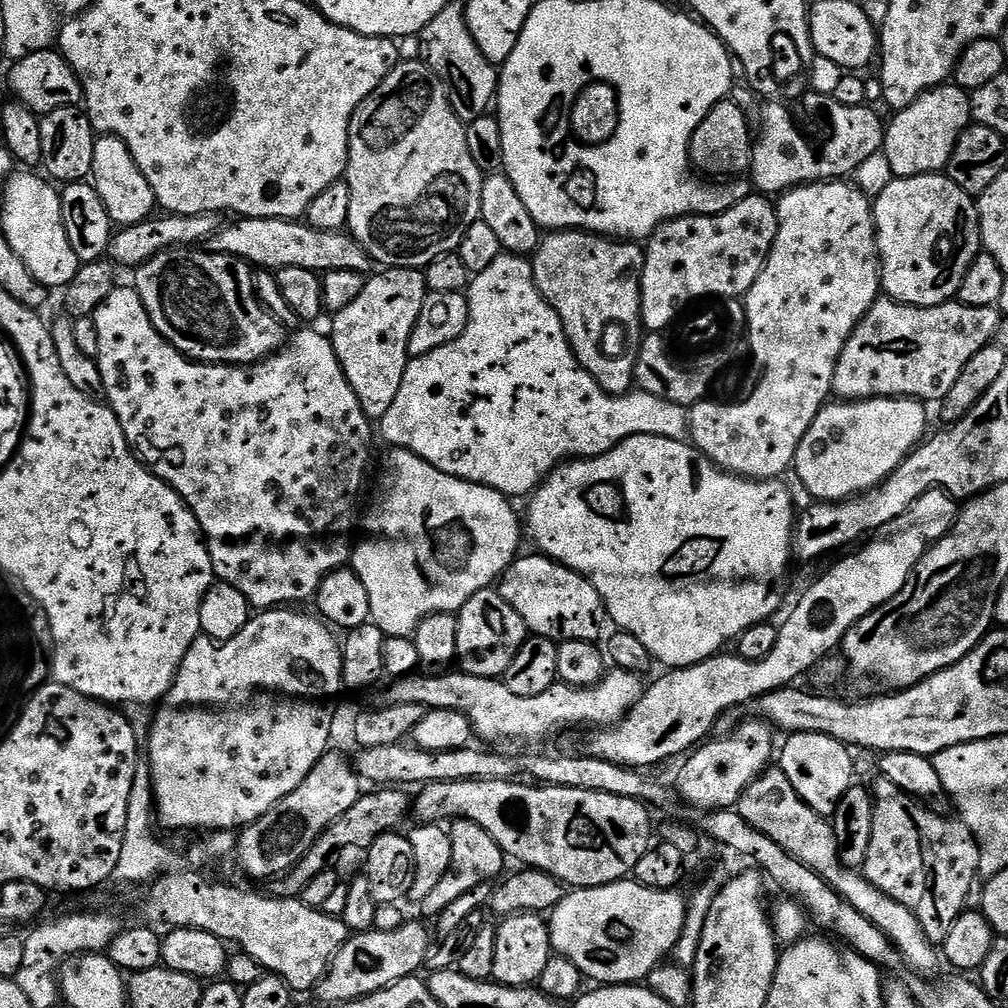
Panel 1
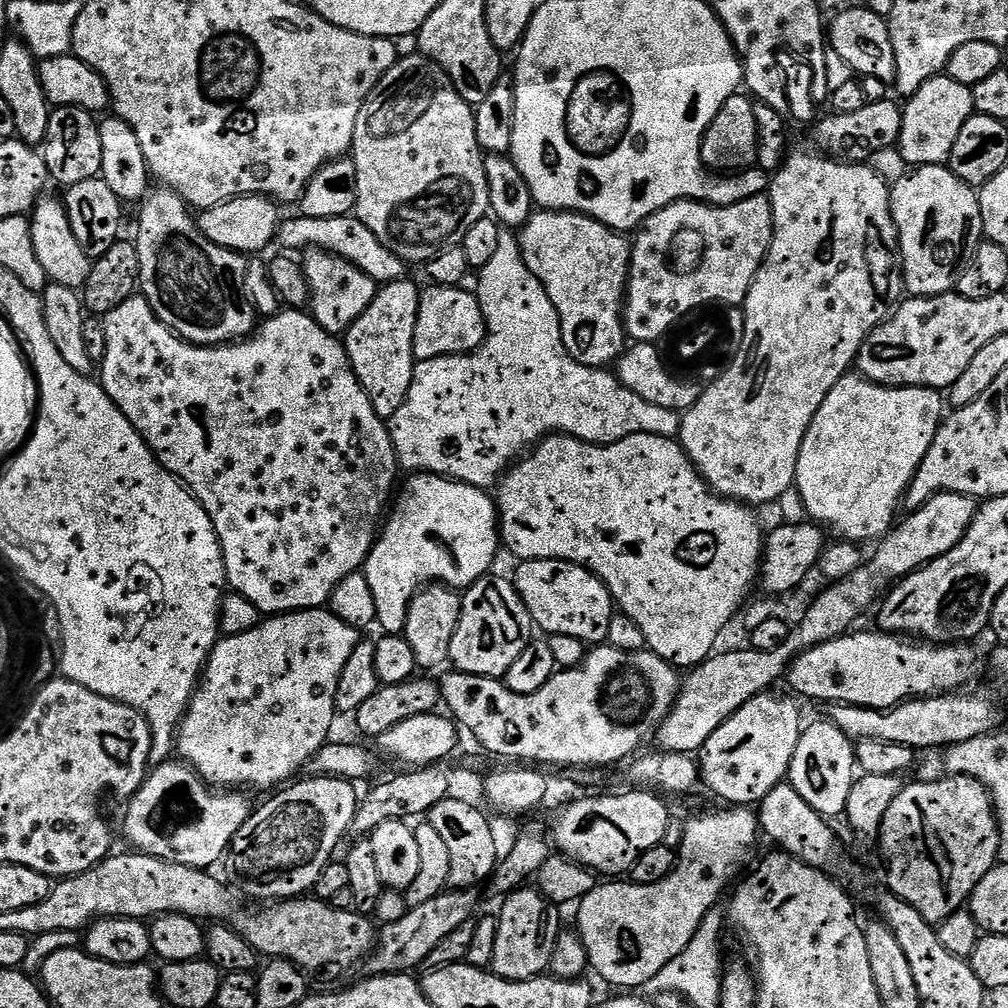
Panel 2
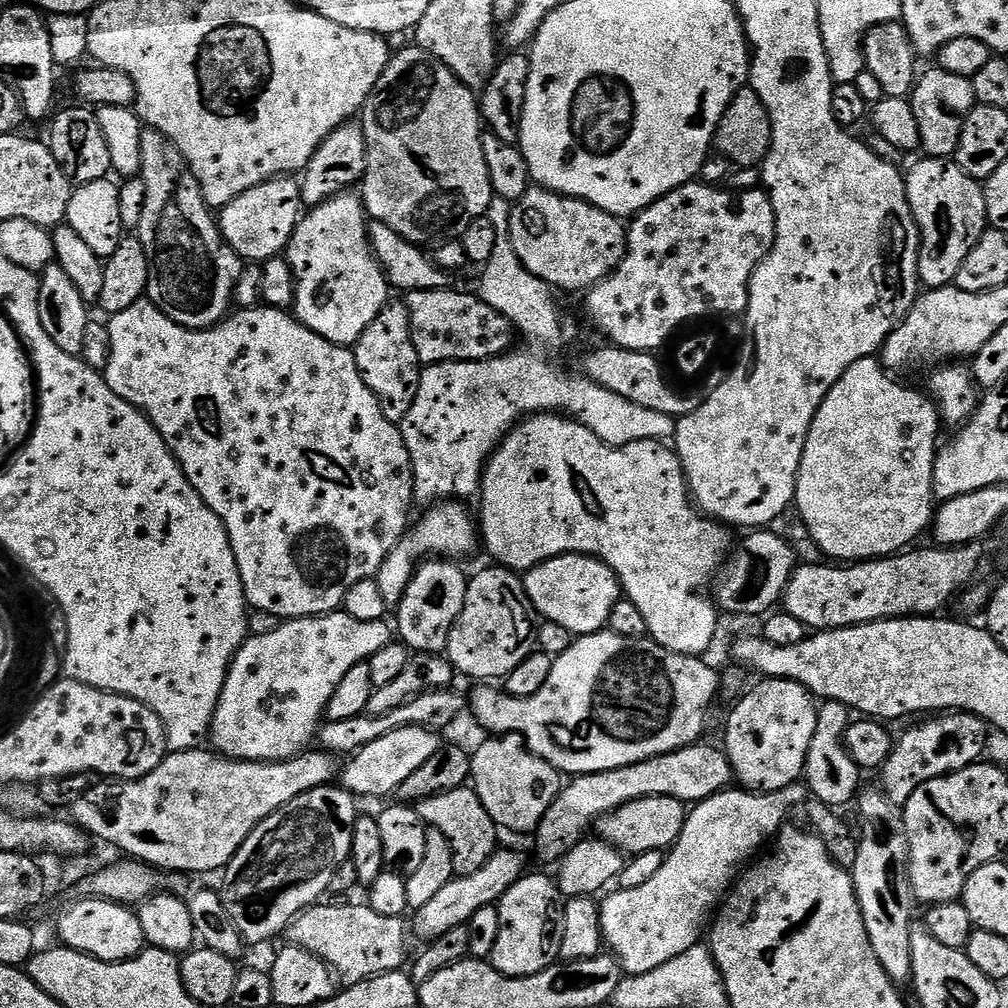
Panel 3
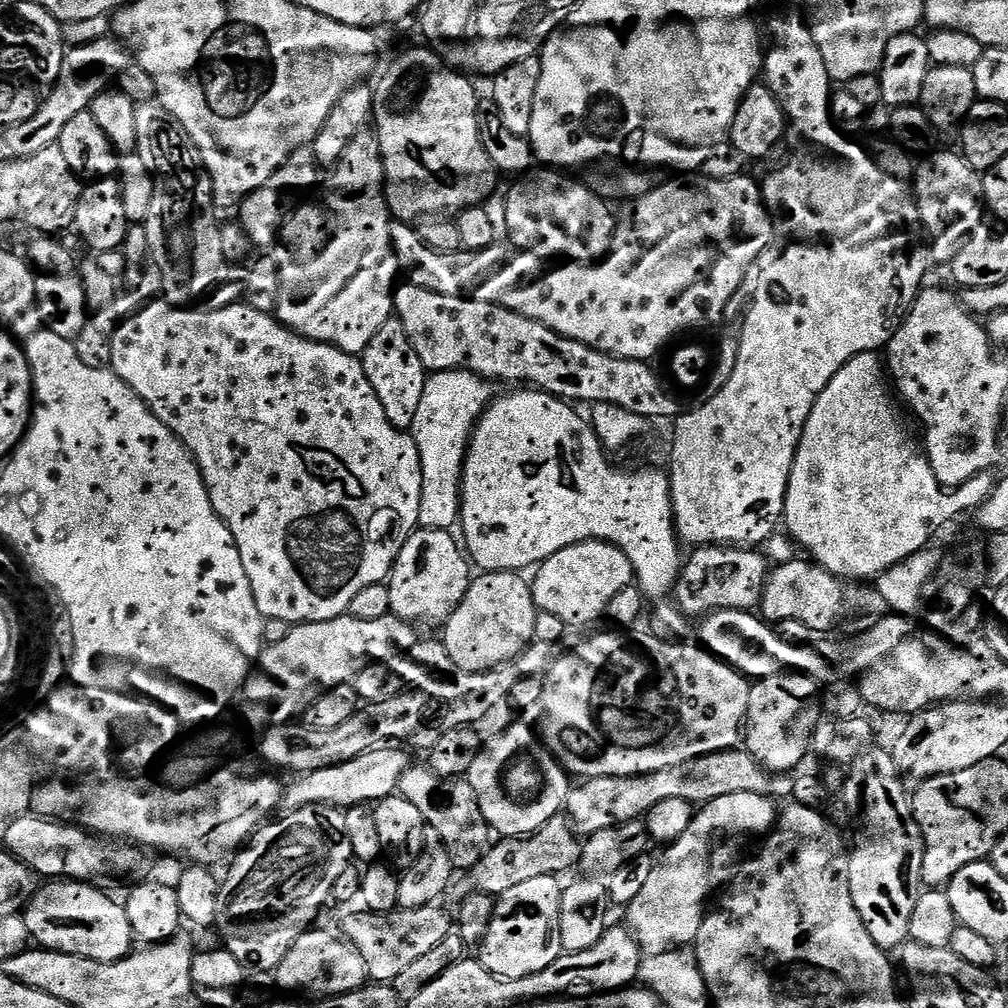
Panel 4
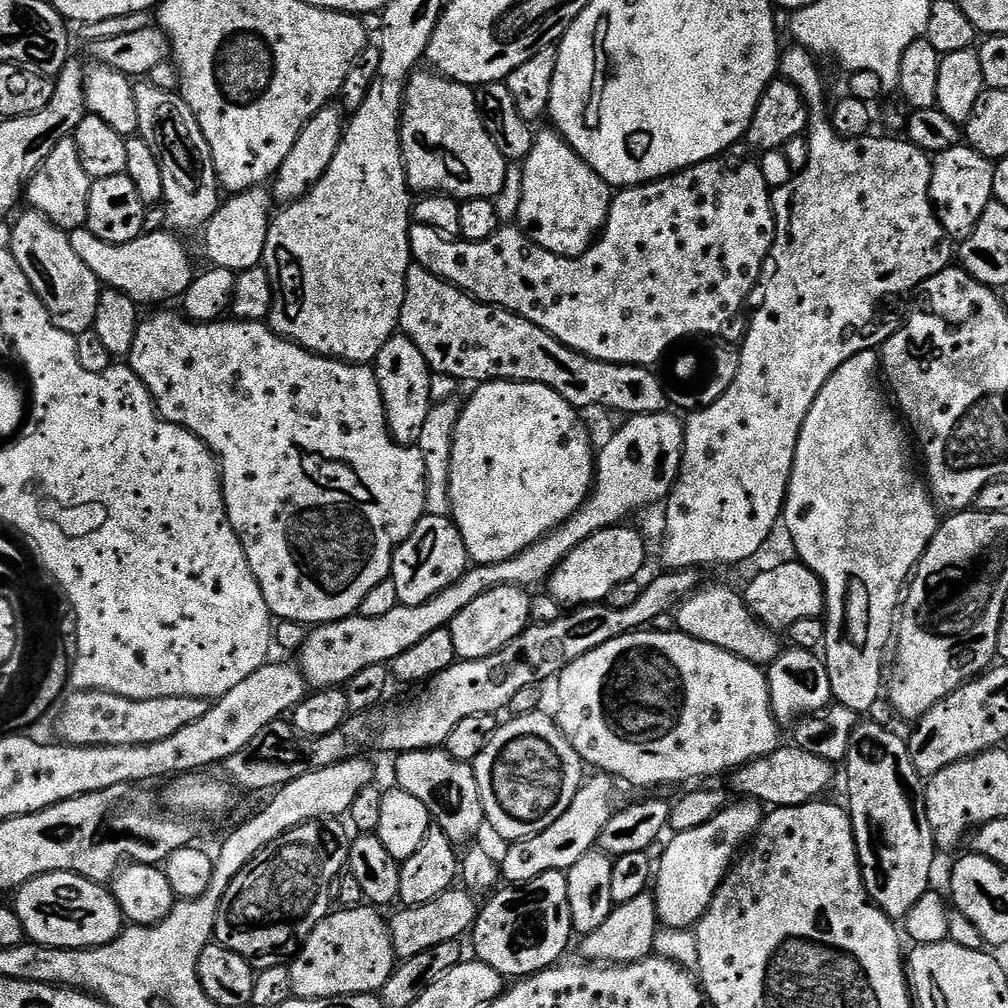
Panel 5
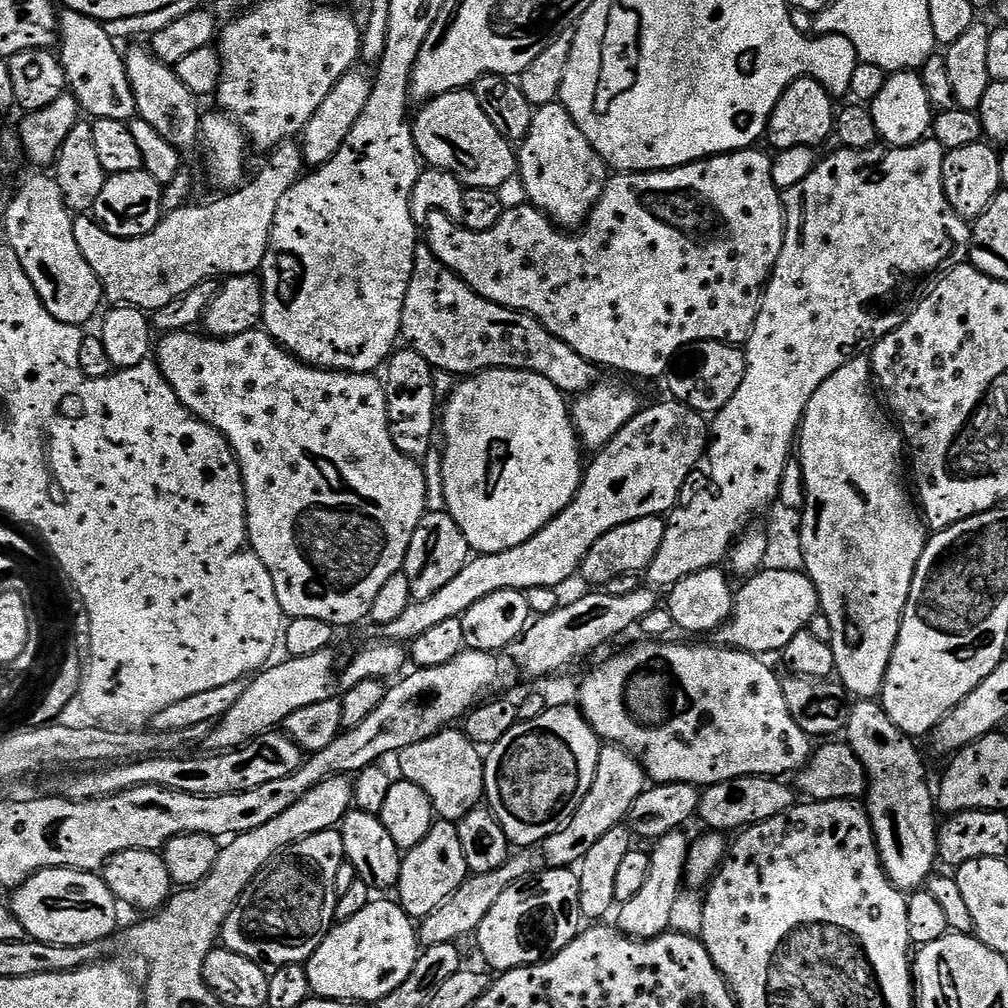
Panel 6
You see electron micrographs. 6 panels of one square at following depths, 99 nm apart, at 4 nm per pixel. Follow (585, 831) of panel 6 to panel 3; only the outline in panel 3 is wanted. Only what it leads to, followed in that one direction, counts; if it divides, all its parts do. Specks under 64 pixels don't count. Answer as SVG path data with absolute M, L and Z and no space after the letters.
M497 850L486 862L486 866L482 866L482 870L474 870L474 874L469 876L456 876L433 900L426 902L426 906L415 909L415 935L417 932L424 942L431 942L450 930L465 927L478 910L482 910L483 907L493 907L502 899L506 890L510 890L510 886L514 886L514 882L518 882L525 872L522 853Z

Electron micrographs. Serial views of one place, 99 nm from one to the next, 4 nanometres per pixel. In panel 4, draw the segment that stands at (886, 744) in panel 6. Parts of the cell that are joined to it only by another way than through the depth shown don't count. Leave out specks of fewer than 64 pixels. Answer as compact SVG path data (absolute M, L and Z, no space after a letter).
M878 746L869 747L867 750L861 752L856 761L854 761L847 769L848 781L844 784L844 800L852 808L857 808L860 811L860 849L855 849L852 856L852 897L854 898L855 906L860 912L860 917L863 918L868 924L870 934L880 948L885 950L893 950L900 943L903 945L909 939L908 931L910 930L910 918L914 918L914 906L918 902L922 885L920 879L925 879L926 876L926 841L924 839L924 830L921 828L920 823L916 821L916 816L912 812L912 796L910 795L910 788L906 783L905 777L902 775L899 764L896 763L895 755L891 751L888 752L884 748Z

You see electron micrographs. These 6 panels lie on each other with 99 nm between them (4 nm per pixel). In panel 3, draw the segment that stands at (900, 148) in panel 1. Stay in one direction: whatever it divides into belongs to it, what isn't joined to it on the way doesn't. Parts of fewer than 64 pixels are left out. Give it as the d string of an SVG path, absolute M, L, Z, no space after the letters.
M932 66L928 73L917 79L910 99L914 118L918 118L920 148L928 158L952 158L958 150L958 138L962 138L964 120L977 105L971 79L950 74L938 66Z

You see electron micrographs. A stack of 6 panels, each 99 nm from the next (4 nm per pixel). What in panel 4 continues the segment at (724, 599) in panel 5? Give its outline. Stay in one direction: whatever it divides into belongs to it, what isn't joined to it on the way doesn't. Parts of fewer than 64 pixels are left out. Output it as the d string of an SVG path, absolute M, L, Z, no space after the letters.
M724 608L721 612L708 613L699 621L699 624L699 643L712 655L725 660L728 665L746 677L761 680L767 676L777 676L782 671L791 670L820 678L828 668L823 654L815 652L815 647L786 642L778 635L775 627L755 611L739 612L736 609Z

